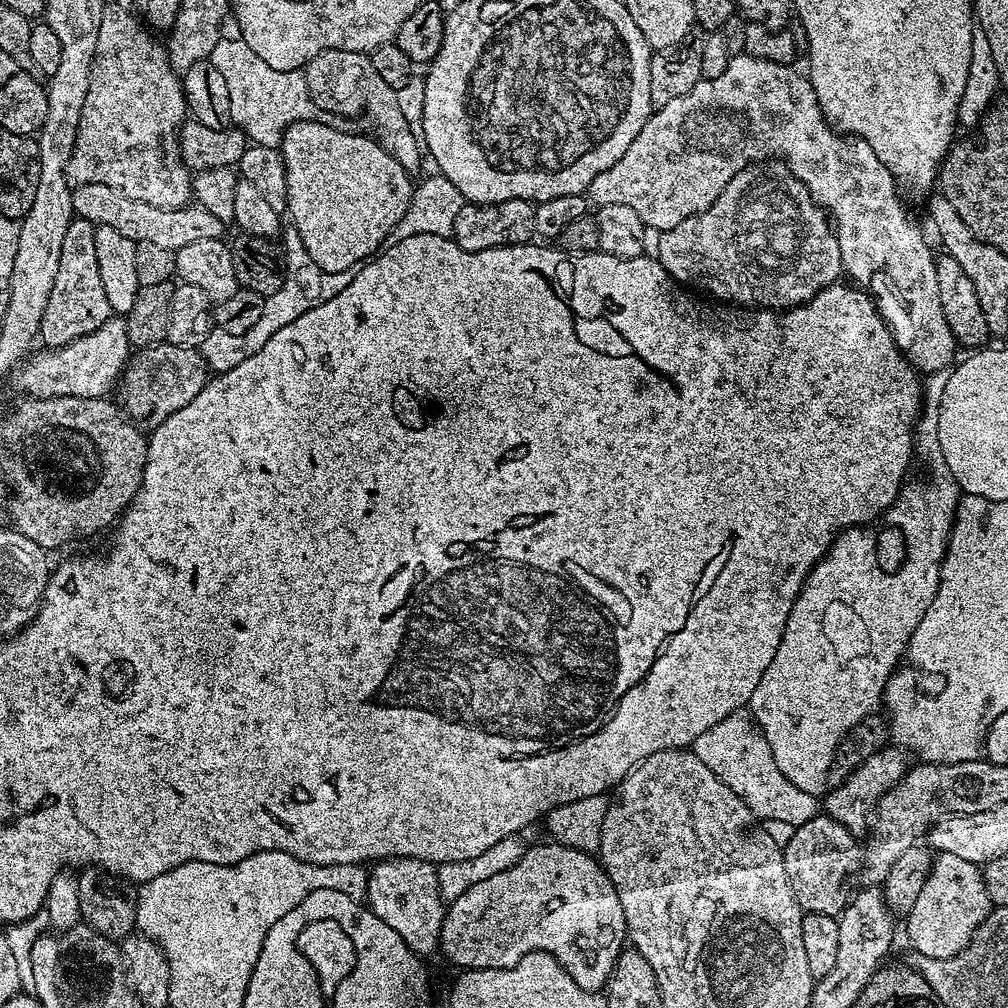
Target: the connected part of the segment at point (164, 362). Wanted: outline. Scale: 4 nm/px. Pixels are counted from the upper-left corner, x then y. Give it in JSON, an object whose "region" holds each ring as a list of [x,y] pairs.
{"region":[[[167,342],[155,344],[153,348],[142,348],[129,355],[128,364],[118,381],[118,404],[133,424],[151,430],[166,422],[170,414],[178,414],[182,406],[194,402],[209,379],[208,367],[197,349],[174,346]]]}

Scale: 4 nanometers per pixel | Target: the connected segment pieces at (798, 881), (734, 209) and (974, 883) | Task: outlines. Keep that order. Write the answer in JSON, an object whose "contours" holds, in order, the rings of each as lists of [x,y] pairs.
{"contours":[[[[817,814],[810,818],[810,822],[800,824],[791,829],[788,841],[783,841],[784,865],[786,866],[786,878],[790,878],[790,890],[794,890],[794,898],[798,902],[801,912],[813,912],[814,914],[830,914],[839,917],[844,911],[850,899],[848,883],[854,880],[859,873],[862,863],[862,844],[846,826],[842,826],[837,820],[831,820],[826,814]]],[[[745,170],[734,174],[734,178],[730,178],[730,182],[726,182],[726,190],[722,190],[722,194],[718,194],[718,198],[705,212],[700,212],[697,216],[686,218],[682,222],[678,222],[678,226],[660,233],[658,238],[658,254],[655,259],[659,260],[661,266],[672,275],[672,279],[677,284],[687,286],[697,293],[709,292],[712,295],[709,297],[715,298],[717,301],[731,302],[733,305],[742,308],[766,308],[769,310],[797,308],[798,305],[805,304],[810,298],[814,298],[814,294],[818,294],[826,286],[837,283],[844,272],[842,258],[838,254],[836,233],[832,231],[825,221],[824,224],[820,221],[821,213],[815,207],[812,208],[795,208],[782,193],[768,188],[767,182],[762,177],[755,176],[752,170]]],[[[936,852],[930,874],[914,902],[914,910],[906,917],[908,940],[917,956],[945,960],[957,956],[972,941],[977,926],[992,911],[992,899],[986,894],[981,865],[966,862],[955,854]]]]}

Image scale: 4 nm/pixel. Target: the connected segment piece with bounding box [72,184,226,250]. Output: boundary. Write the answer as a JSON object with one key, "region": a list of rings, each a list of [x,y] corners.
{"region":[[[87,184],[72,189],[72,211],[79,219],[88,220],[97,226],[114,226],[118,234],[142,242],[154,242],[170,249],[190,246],[190,242],[202,242],[202,238],[221,239],[225,234],[225,221],[214,218],[210,210],[199,206],[182,208],[159,208],[146,202],[138,202],[123,196],[118,190],[101,184]]]}

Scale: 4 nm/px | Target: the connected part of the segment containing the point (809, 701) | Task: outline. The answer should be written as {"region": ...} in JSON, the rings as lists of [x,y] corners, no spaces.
{"region":[[[947,371],[929,372],[922,380],[922,411],[914,429],[914,452],[919,463],[921,460],[929,468],[924,484],[908,482],[900,489],[899,498],[882,517],[889,528],[875,532],[875,527],[857,526],[837,531],[827,554],[806,578],[804,589],[790,610],[790,618],[786,618],[786,630],[782,642],[778,642],[778,651],[770,666],[766,666],[758,690],[748,699],[747,707],[752,709],[766,742],[770,742],[770,754],[774,754],[778,770],[782,770],[798,790],[806,790],[806,794],[817,798],[829,791],[828,772],[844,735],[881,707],[886,682],[903,661],[904,650],[918,622],[922,622],[922,614],[926,614],[926,606],[930,606],[940,581],[940,564],[962,495],[947,470],[936,437],[938,406],[948,375]]]}

